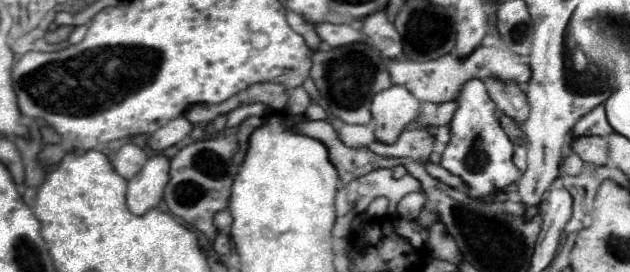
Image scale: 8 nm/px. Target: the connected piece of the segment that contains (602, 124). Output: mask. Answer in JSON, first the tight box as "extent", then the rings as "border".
{"extent":[572,105,612,137],"border":[[[604,105],[594,107],[590,113],[586,113],[574,127],[572,127],[572,137],[582,137],[582,135],[610,135],[612,127],[608,127],[606,115],[604,115]]]}

